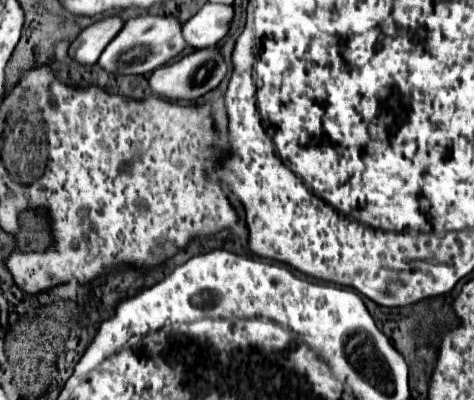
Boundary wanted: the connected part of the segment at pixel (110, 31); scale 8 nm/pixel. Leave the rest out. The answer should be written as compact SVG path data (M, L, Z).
M114 16L114 18L104 18L92 24L90 28L82 30L70 46L70 56L82 66L96 64L98 56L108 46L108 42L118 34L122 24L124 24L122 18Z

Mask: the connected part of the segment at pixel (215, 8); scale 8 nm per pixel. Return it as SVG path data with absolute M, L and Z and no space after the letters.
M206 4L198 14L182 24L182 36L192 48L214 48L228 32L232 6Z

